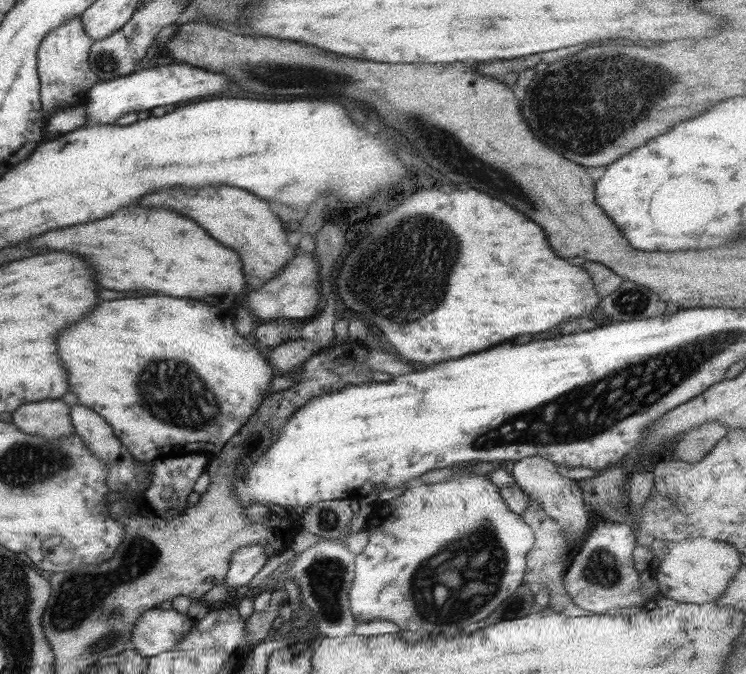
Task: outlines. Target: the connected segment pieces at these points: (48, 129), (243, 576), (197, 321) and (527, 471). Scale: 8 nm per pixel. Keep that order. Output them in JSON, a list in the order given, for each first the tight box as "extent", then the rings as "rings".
[{"extent":[42,103,85,142],"rings":[[[84,103],[51,112],[47,114],[46,117],[42,141],[47,142],[47,140],[53,140],[53,138],[65,134],[66,132],[78,129],[83,126],[85,122]]]},{"extent":[224,544,267,588],"rings":[[[251,544],[251,547],[241,547],[231,553],[229,557],[228,571],[224,578],[226,588],[239,588],[249,584],[249,580],[267,560],[265,546],[259,547],[259,544]]]},{"extent":[57,296,274,463],"rings":[[[141,296],[141,298],[123,298],[123,300],[111,300],[99,304],[93,314],[89,316],[93,320],[87,320],[87,316],[63,330],[57,336],[57,352],[61,358],[61,364],[67,370],[69,376],[69,392],[75,394],[80,405],[86,406],[100,414],[107,424],[111,425],[114,435],[121,444],[132,454],[133,458],[149,463],[157,458],[185,456],[189,453],[206,454],[212,456],[218,453],[224,444],[253,416],[259,405],[268,397],[268,388],[274,379],[274,368],[268,358],[251,343],[237,333],[233,327],[234,318],[227,315],[224,305],[207,306],[199,300],[179,300],[169,296]]]},{"extent":[510,455,591,547],"rings":[[[535,455],[516,460],[510,475],[514,485],[526,494],[529,501],[537,502],[546,516],[555,520],[555,524],[562,526],[566,541],[574,547],[585,534],[587,526],[591,526],[583,508],[581,490],[575,487],[575,482],[557,473],[555,464]]]}]

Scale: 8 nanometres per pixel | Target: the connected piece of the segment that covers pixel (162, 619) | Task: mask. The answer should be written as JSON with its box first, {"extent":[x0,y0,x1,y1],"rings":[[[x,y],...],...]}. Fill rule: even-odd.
{"extent":[130,609,195,656],"rings":[[[173,609],[146,610],[135,623],[130,648],[141,656],[157,656],[173,650],[194,626],[195,621]]]}

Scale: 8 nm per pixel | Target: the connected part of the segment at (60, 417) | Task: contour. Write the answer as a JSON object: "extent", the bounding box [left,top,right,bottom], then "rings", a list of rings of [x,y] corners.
{"extent":[11,399,74,439],"rings":[[[43,399],[21,404],[11,416],[13,424],[28,435],[39,435],[46,439],[66,437],[74,432],[69,409],[62,399]]]}

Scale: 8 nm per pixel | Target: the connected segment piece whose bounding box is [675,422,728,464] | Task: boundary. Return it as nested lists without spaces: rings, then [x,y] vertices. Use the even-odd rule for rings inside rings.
[[[708,422],[685,432],[675,446],[675,458],[689,464],[695,464],[705,457],[710,450],[727,434],[726,426]]]

